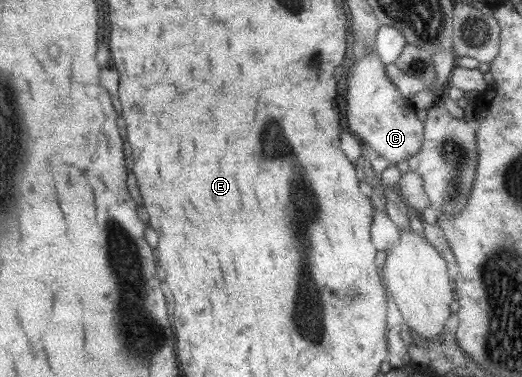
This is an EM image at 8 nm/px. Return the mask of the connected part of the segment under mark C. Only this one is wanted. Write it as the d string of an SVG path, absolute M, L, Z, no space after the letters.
M366 49L362 58L355 59L347 75L346 120L358 142L370 146L373 157L382 156L388 164L395 165L418 152L423 141L423 122L416 117L410 100L395 89L383 66L372 50Z

